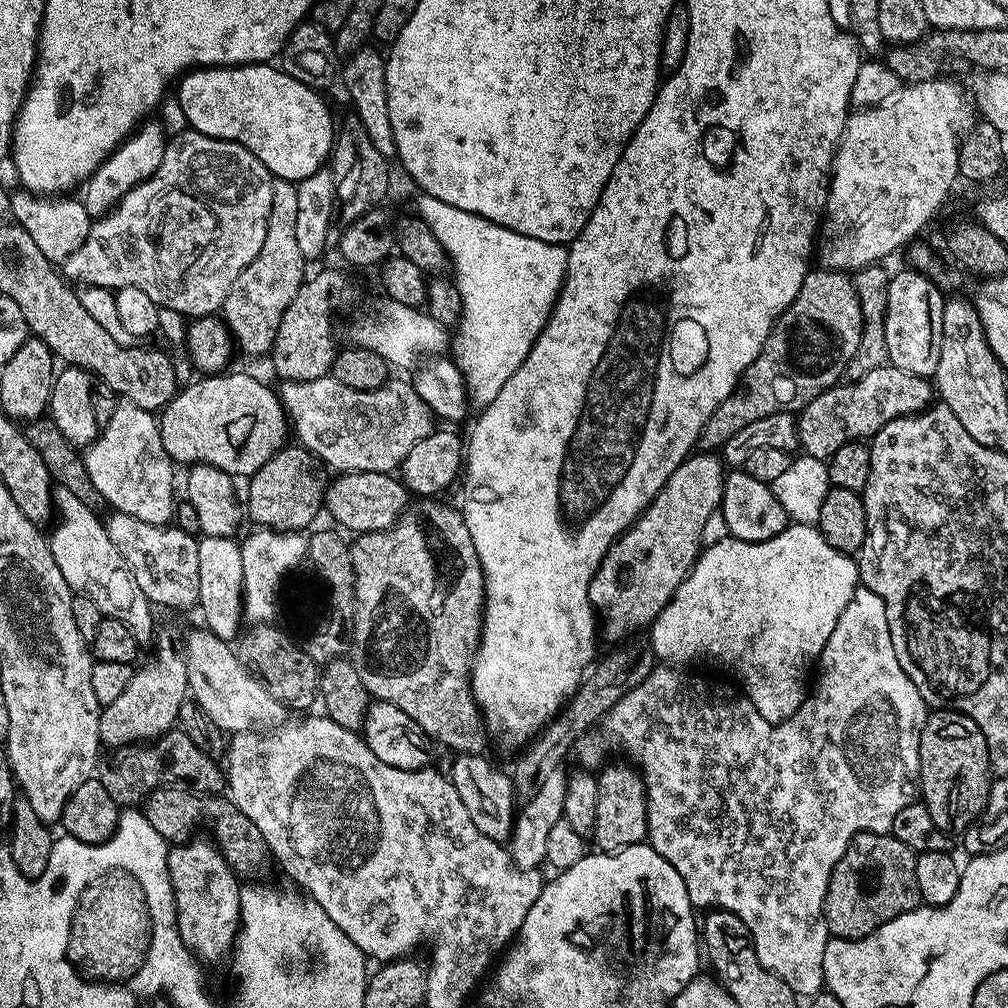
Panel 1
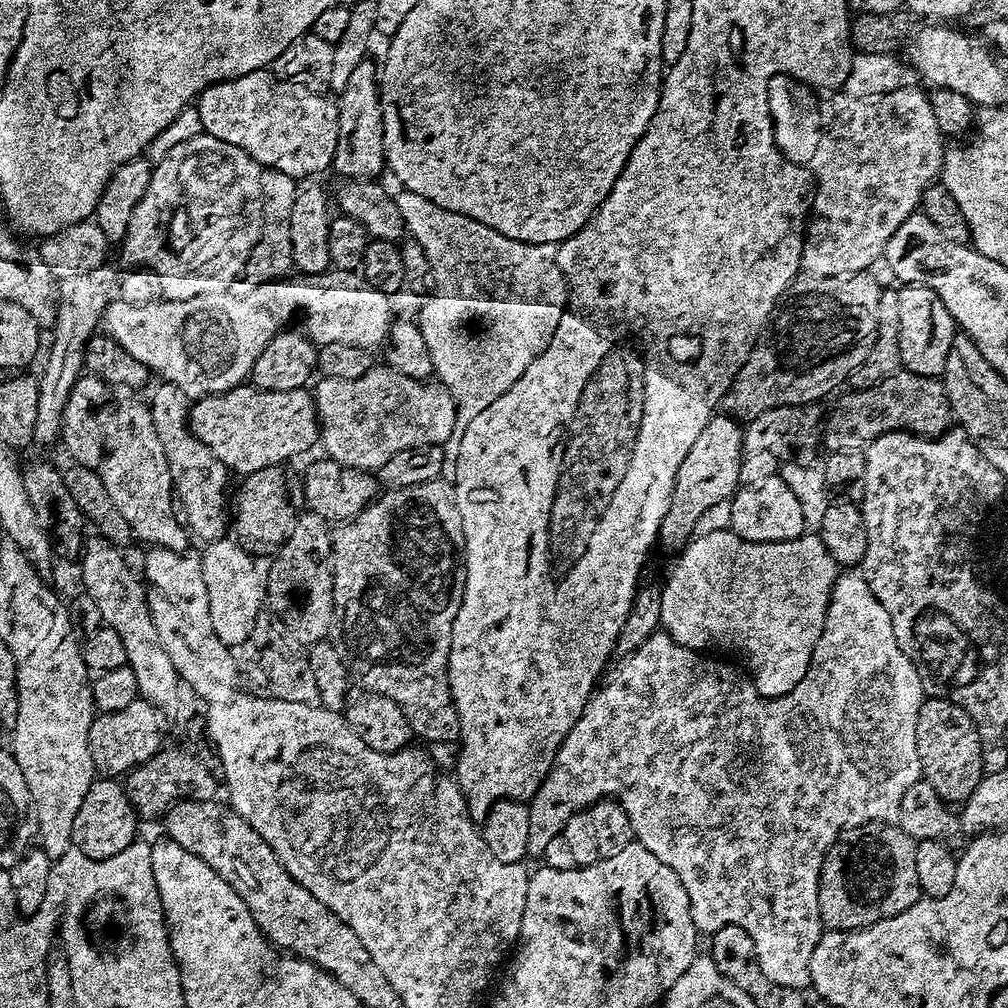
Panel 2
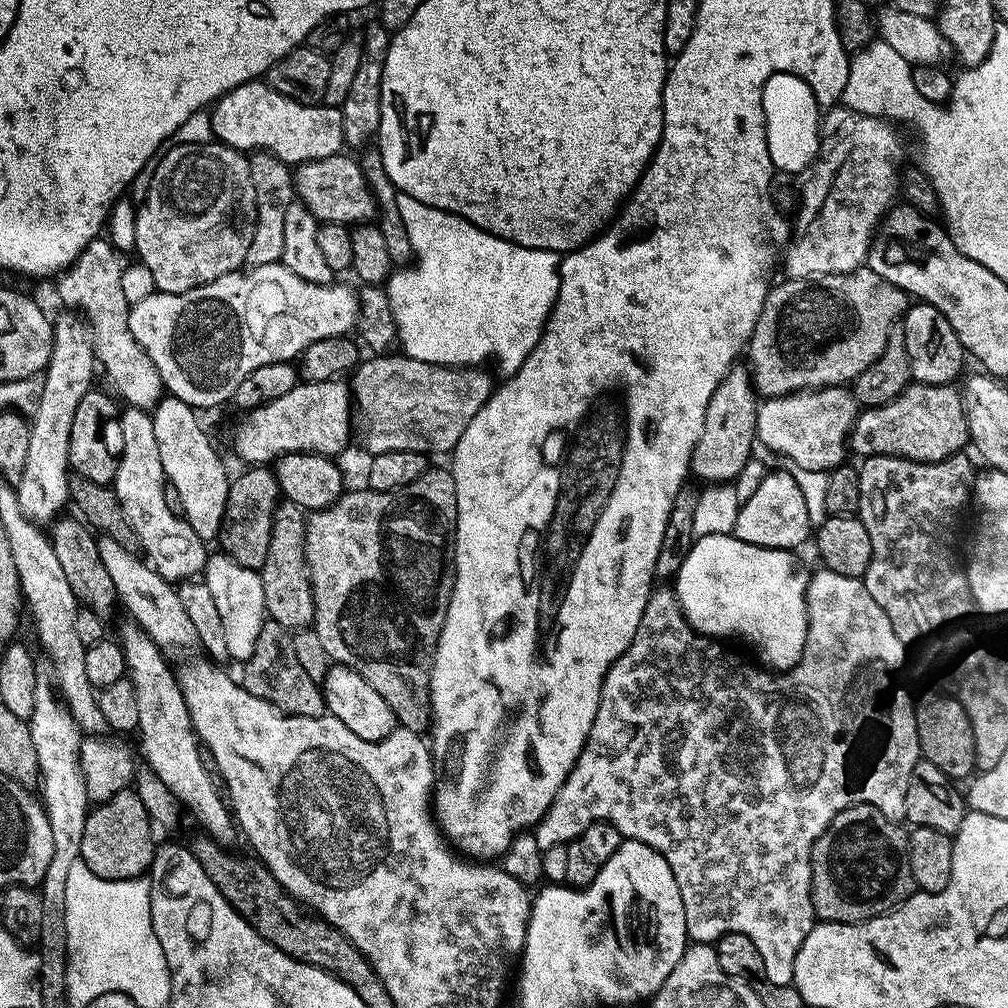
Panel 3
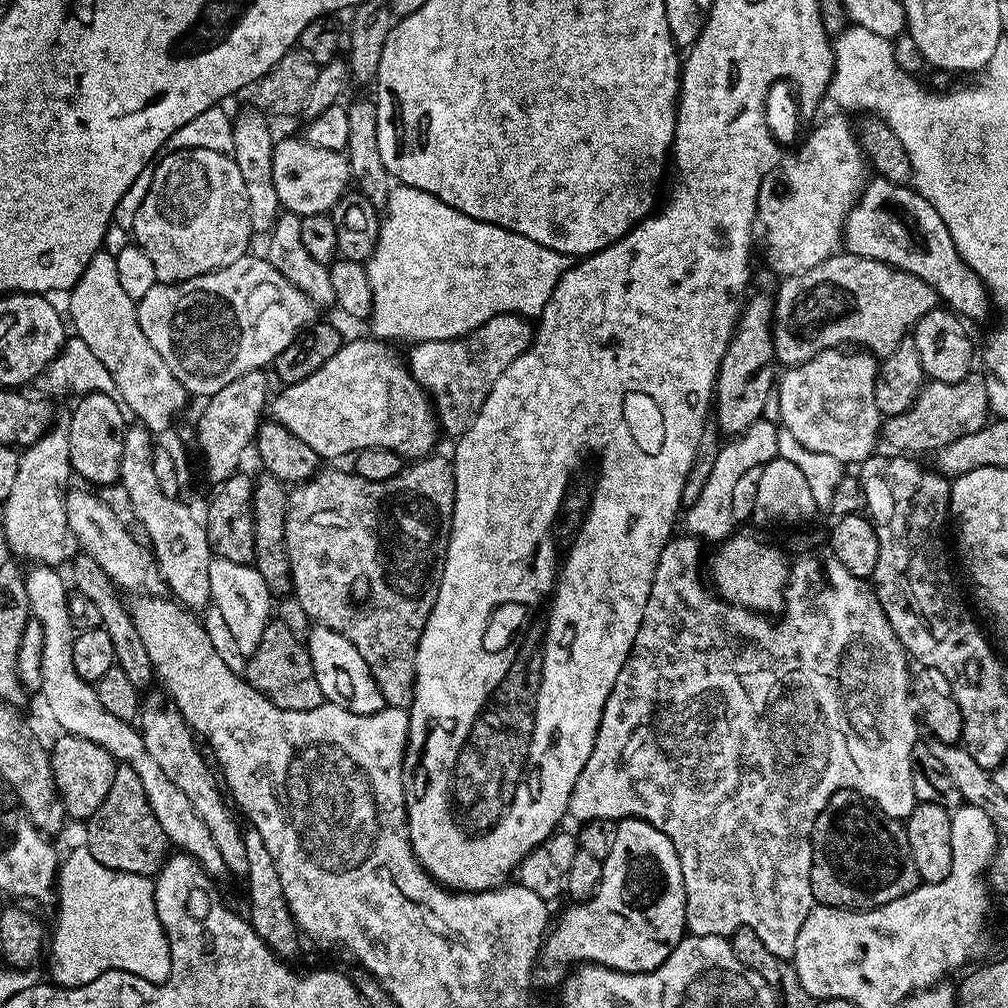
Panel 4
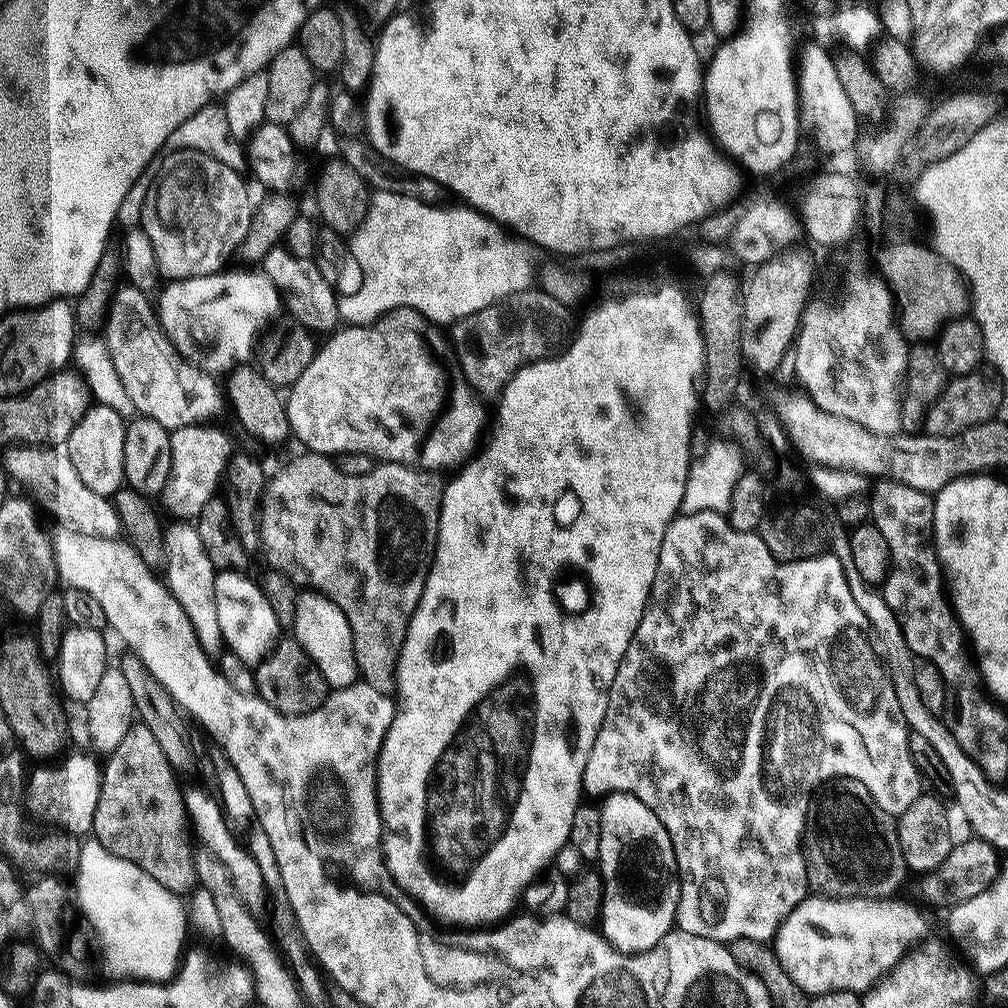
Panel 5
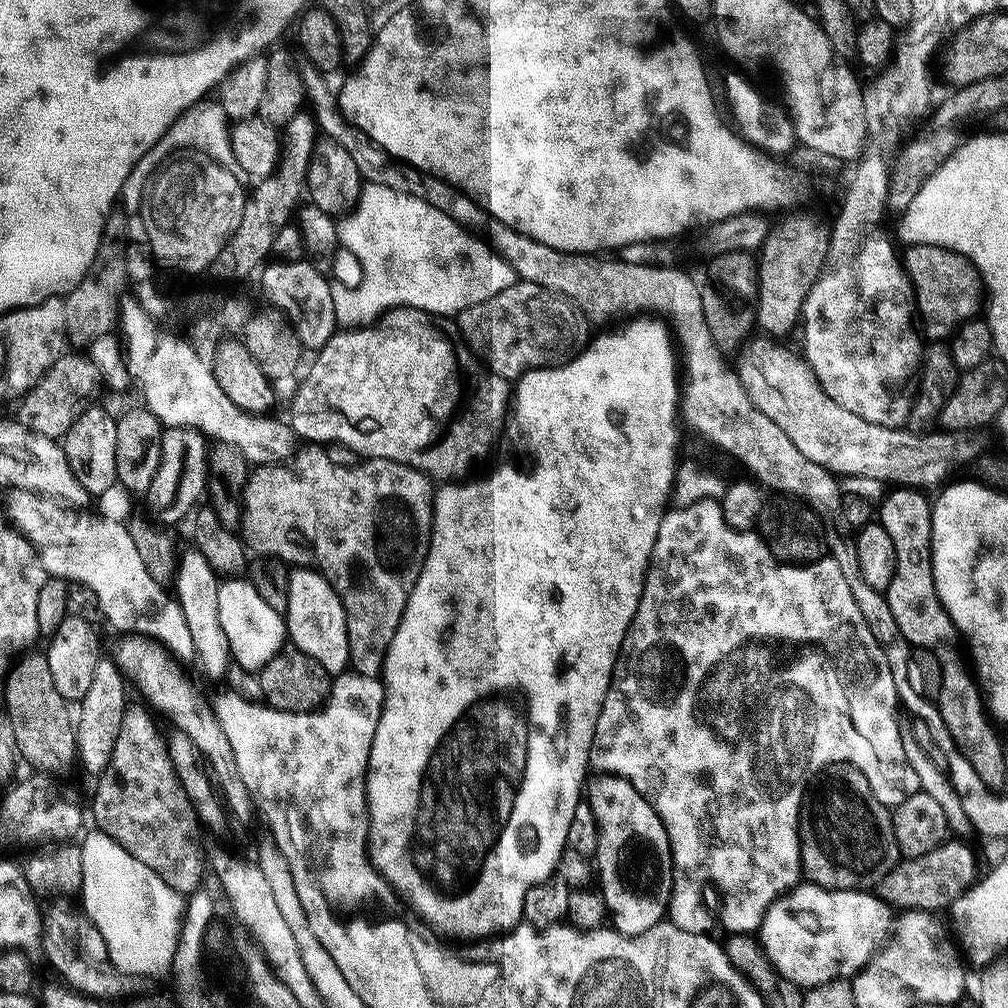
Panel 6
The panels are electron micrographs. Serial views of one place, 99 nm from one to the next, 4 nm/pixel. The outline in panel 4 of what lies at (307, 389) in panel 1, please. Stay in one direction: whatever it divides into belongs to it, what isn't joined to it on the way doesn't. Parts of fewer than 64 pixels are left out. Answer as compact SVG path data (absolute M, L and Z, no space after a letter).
M514 312L500 314L490 318L482 326L478 326L467 338L461 340L430 340L420 342L409 356L406 356L410 365L412 376L416 383L428 393L432 407L441 429L444 428L452 435L452 438L459 438L464 435L472 420L480 413L490 390L498 382L502 370L510 366L510 362L520 359L520 355L528 351L529 346L534 343L534 328L527 319L518 316Z

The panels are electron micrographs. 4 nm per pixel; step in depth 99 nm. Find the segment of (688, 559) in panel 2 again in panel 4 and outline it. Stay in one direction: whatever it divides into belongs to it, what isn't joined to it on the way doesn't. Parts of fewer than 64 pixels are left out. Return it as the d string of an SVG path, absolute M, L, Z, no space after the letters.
M733 535L731 538L725 539L719 545L720 548L716 552L716 576L720 581L717 582L715 591L728 601L729 604L739 605L741 608L749 609L753 612L761 614L769 614L781 607L784 602L784 586L788 582L789 569L784 568L784 560L772 548L767 548L764 544L759 544L752 536Z

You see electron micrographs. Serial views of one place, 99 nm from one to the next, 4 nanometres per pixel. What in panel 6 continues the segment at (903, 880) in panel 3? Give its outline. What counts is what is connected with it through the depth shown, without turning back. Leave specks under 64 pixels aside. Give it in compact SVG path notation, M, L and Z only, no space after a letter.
M830 764L811 777L800 804L800 867L811 883L828 892L872 890L901 859L889 805L878 802L870 782L853 764Z

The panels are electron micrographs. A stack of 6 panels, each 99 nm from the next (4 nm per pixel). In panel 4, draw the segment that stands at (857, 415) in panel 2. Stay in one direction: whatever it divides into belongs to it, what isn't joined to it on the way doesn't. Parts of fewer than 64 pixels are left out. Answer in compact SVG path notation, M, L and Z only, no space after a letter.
M969 374L964 380L949 384L937 380L925 383L909 408L883 421L883 443L885 440L892 447L889 449L896 454L934 454L942 446L950 446L950 442L958 442L958 438L966 438L966 434L982 430L990 420L988 390L989 385L983 384L976 374Z

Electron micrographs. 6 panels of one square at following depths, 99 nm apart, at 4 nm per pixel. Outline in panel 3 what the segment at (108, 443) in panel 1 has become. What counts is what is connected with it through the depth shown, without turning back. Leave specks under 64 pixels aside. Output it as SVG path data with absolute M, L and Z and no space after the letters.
M125 407L118 416L124 442L116 461L114 491L120 509L129 526L134 530L139 547L144 547L143 555L162 578L173 582L188 582L199 577L208 562L209 549L206 542L194 532L183 515L174 513L166 506L166 483L159 458L157 439L151 415L143 408Z

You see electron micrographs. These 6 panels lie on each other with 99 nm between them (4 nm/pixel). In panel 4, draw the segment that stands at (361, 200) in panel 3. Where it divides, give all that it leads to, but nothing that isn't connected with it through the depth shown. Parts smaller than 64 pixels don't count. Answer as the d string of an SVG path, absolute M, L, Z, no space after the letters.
M304 138L277 139L272 145L274 190L278 190L280 207L295 216L328 214L350 188L348 158L343 151L322 149Z

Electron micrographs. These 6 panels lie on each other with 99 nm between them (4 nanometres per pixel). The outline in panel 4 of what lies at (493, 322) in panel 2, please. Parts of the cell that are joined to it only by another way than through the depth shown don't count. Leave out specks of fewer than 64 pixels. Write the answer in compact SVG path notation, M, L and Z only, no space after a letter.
M397 183L388 191L388 206L383 209L382 219L379 221L376 248L372 256L366 261L369 278L369 286L372 291L372 322L371 335L377 340L385 342L397 342L396 340L412 340L411 342L427 342L430 340L460 340L467 338L478 326L482 326L490 318L500 314L514 312L525 318L539 317L543 312L546 302L552 297L554 286L562 278L564 273L564 260L560 260L562 253L550 250L530 238L526 238L517 232L508 232L505 228L499 228L496 224L487 224L481 220L470 218L417 188L408 188L406 185Z

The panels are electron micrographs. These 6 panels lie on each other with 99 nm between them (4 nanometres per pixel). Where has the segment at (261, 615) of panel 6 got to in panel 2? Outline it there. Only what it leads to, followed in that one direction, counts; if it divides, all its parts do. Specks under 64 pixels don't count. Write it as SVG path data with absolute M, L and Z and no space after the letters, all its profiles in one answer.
M223 538L209 543L203 549L200 561L202 562L202 574L206 578L206 591L210 594L211 631L224 644L243 645L262 611L262 572L261 569L260 572L256 569L257 561L232 538Z

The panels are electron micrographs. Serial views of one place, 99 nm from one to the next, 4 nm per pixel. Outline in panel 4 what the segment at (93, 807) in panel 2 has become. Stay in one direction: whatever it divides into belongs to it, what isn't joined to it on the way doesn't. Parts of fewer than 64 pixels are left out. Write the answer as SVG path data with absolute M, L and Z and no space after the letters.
M127 766L117 767L110 794L106 794L102 806L98 806L91 820L87 821L86 828L88 852L112 872L152 878L164 867L164 861L170 855L168 839L150 810L146 790L142 790L138 774L134 774L134 770Z

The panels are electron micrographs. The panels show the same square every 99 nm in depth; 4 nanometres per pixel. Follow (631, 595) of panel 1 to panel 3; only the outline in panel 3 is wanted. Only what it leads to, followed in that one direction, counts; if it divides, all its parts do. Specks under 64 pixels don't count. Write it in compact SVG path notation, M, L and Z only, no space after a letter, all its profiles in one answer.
M729 367L728 373L721 376L718 386L712 391L712 397L704 407L704 421L702 430L696 438L696 445L690 457L690 472L697 481L705 480L705 485L718 485L721 482L730 482L742 470L742 466L753 455L752 444L756 439L756 410L758 407L758 393L752 386L752 378L747 367Z

